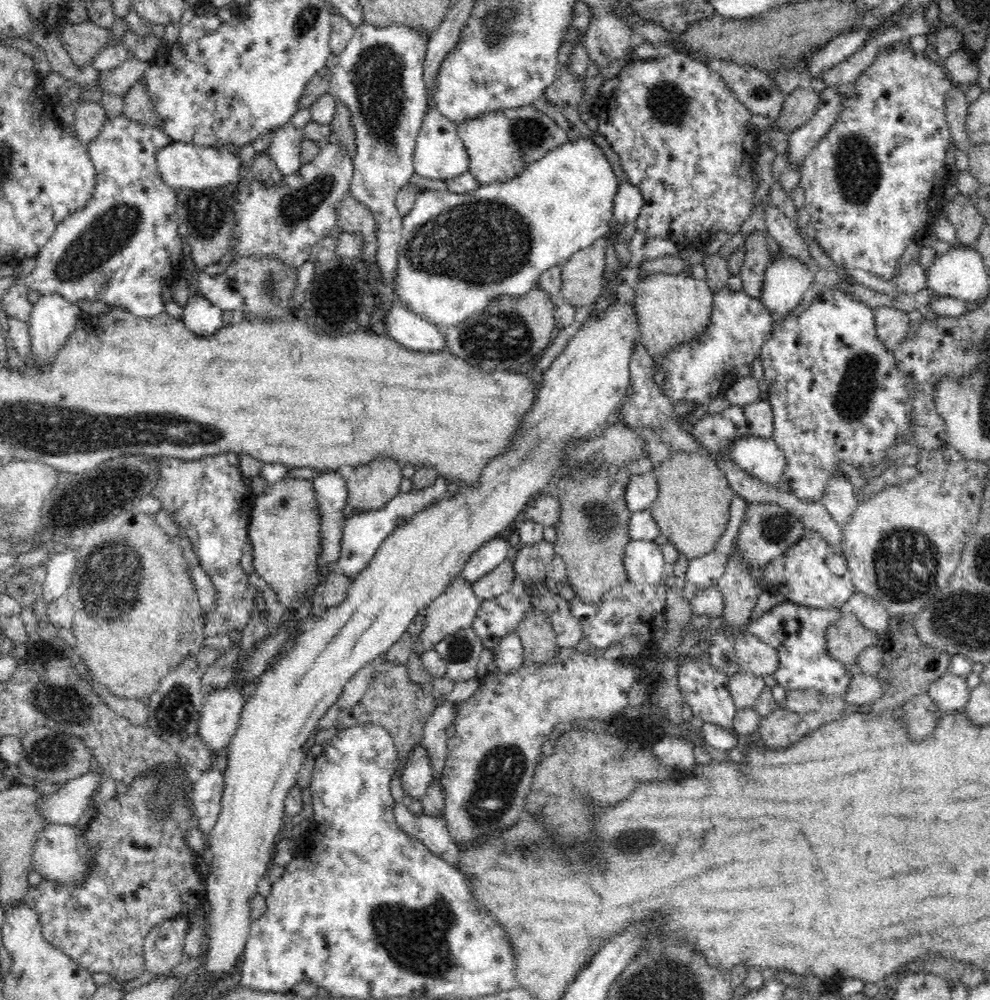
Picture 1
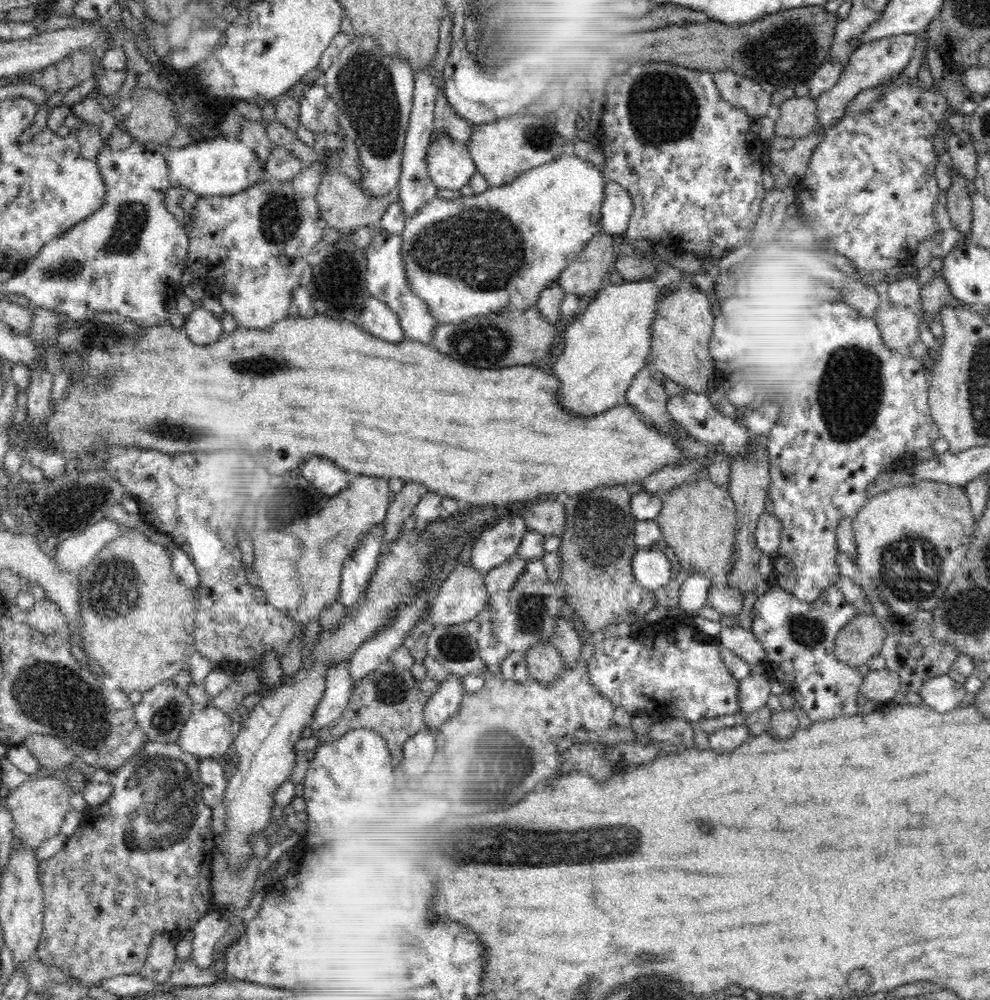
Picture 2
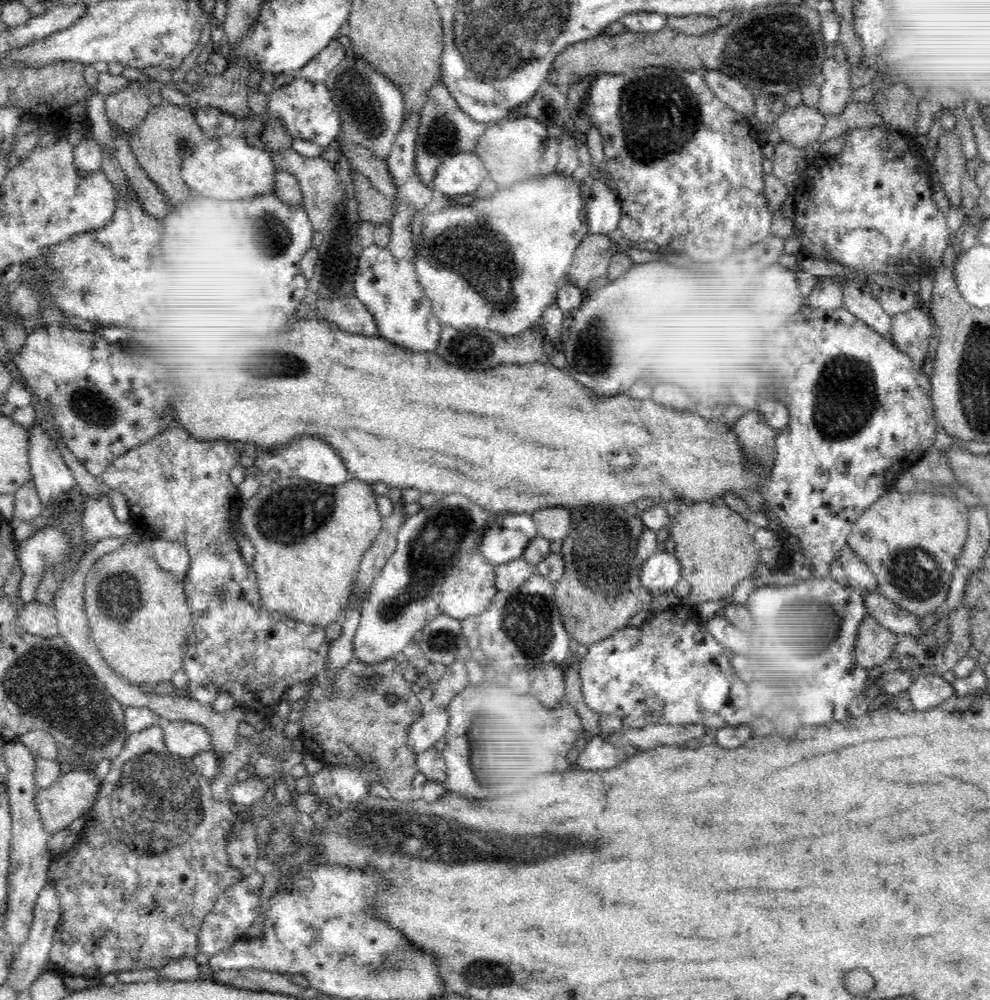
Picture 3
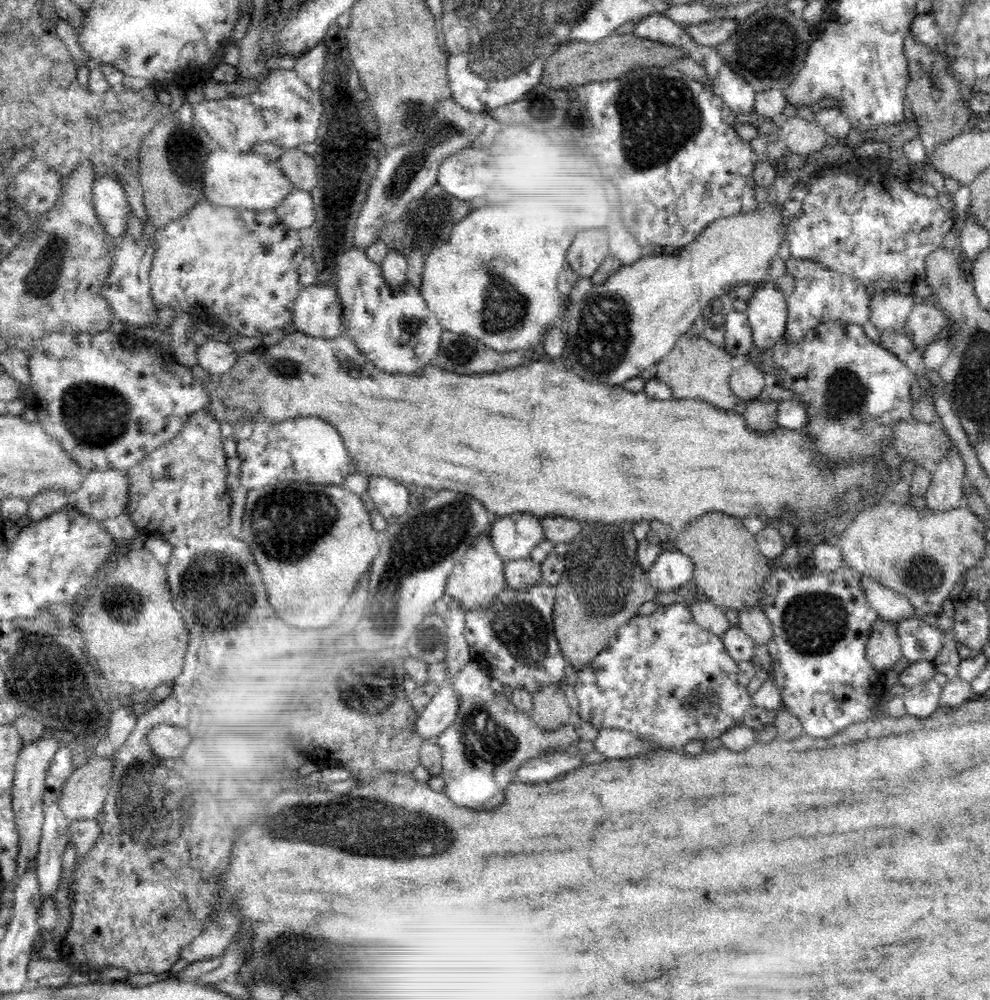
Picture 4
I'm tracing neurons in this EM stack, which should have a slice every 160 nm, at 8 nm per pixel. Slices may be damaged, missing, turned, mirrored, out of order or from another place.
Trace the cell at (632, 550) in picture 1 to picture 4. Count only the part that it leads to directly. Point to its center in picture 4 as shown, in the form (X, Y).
(672, 571)

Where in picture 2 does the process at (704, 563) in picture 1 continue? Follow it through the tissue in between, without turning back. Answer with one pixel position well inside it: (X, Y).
(694, 593)

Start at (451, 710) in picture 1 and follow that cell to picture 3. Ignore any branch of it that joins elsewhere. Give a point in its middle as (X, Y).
(456, 678)

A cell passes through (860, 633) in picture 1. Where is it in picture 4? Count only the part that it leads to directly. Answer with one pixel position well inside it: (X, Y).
(884, 649)

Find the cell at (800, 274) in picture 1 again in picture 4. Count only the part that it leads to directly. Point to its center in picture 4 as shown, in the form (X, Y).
(767, 314)

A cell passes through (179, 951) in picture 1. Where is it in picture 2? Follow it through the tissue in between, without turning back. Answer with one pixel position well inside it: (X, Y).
(163, 955)

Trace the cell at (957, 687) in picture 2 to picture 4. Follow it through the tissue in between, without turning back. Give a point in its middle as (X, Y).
(922, 701)

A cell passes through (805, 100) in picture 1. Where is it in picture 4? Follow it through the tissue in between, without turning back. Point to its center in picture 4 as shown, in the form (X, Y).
(799, 136)

